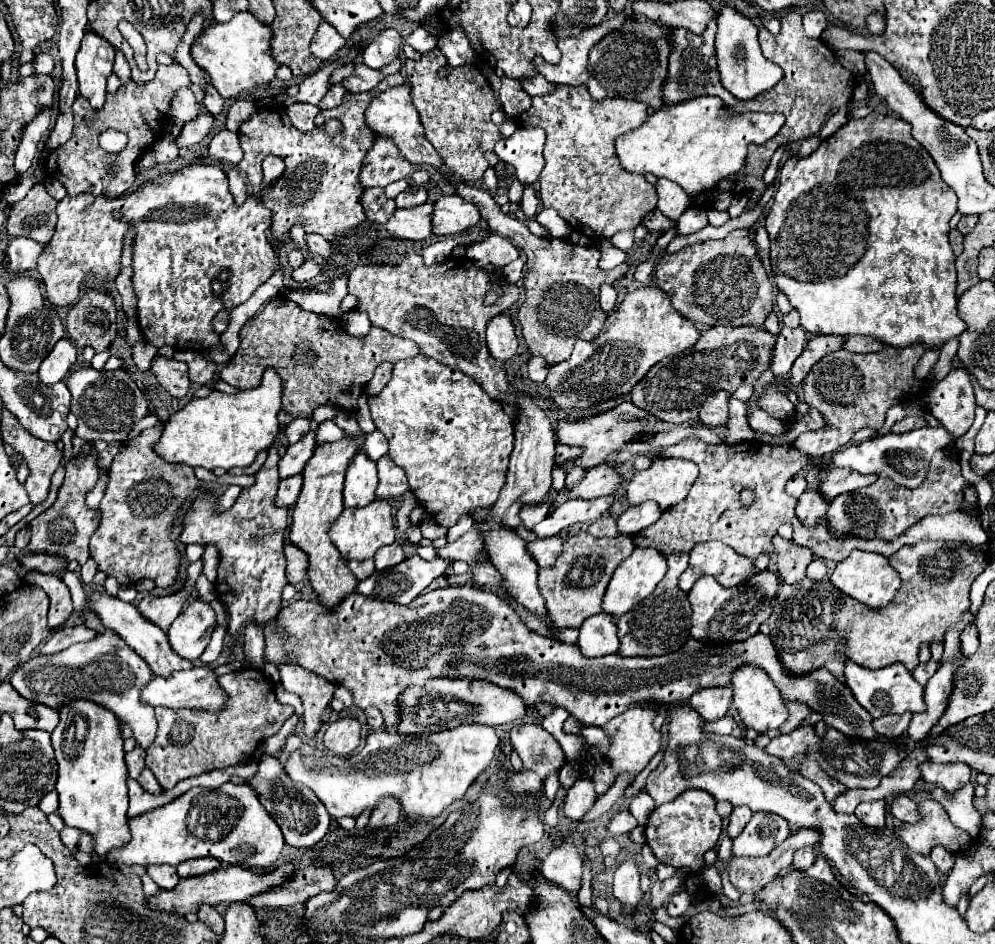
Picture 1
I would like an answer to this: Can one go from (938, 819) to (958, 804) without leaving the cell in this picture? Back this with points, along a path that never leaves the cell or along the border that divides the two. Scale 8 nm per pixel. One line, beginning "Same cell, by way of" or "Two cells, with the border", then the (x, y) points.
Two cells, with the border (929, 797), (939, 802), (946, 809), (952, 824), (965, 830), (972, 840)

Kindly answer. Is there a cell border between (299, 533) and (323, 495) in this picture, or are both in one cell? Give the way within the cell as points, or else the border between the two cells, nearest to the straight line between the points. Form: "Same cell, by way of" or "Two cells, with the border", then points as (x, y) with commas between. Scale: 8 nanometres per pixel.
Same cell, by way of (316, 515)

